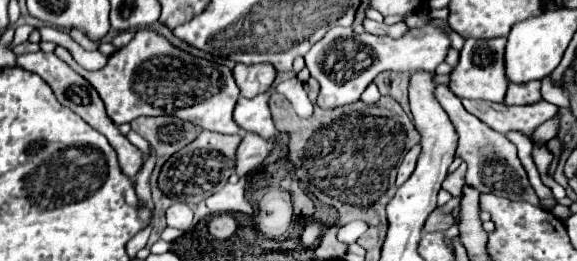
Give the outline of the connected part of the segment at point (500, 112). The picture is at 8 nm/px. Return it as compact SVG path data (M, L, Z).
M461 100L461 102L467 108L467 112L471 112L490 128L503 134L515 130L531 136L531 132L539 124L543 124L545 120L553 118L559 112L559 106L549 104L545 100L527 106L509 106L483 100Z

